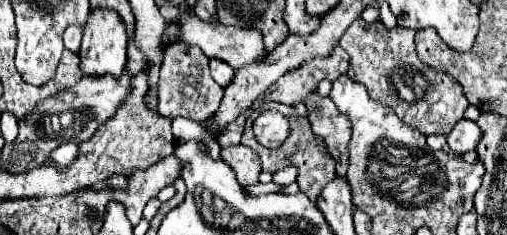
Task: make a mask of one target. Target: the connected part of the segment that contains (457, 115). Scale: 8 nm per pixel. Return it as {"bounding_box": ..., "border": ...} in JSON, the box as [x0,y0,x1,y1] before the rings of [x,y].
{"bounding_box":[339,19,469,135],"border":[[[357,19],[349,25],[339,45],[349,55],[347,75],[357,83],[363,83],[373,101],[391,107],[403,123],[419,129],[423,135],[447,135],[455,123],[463,119],[469,103],[465,101],[463,89],[455,79],[451,79],[445,71],[423,63],[411,71],[411,53],[415,53],[413,29],[385,29],[381,21],[365,23],[363,19]]]}

